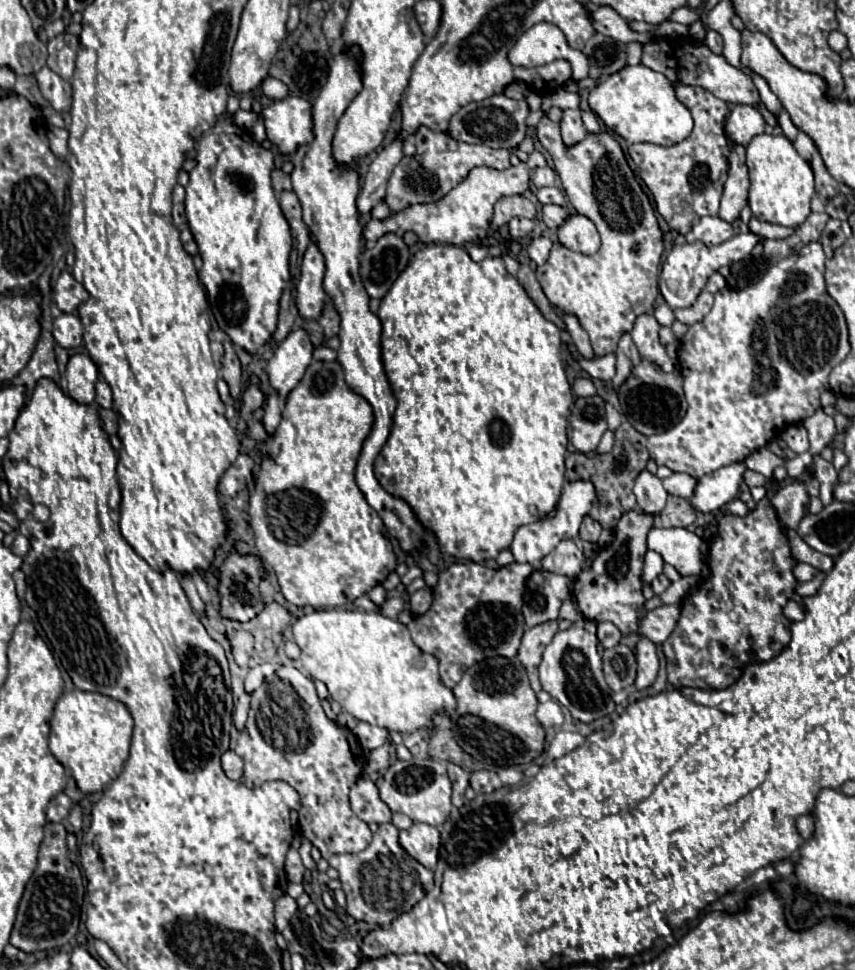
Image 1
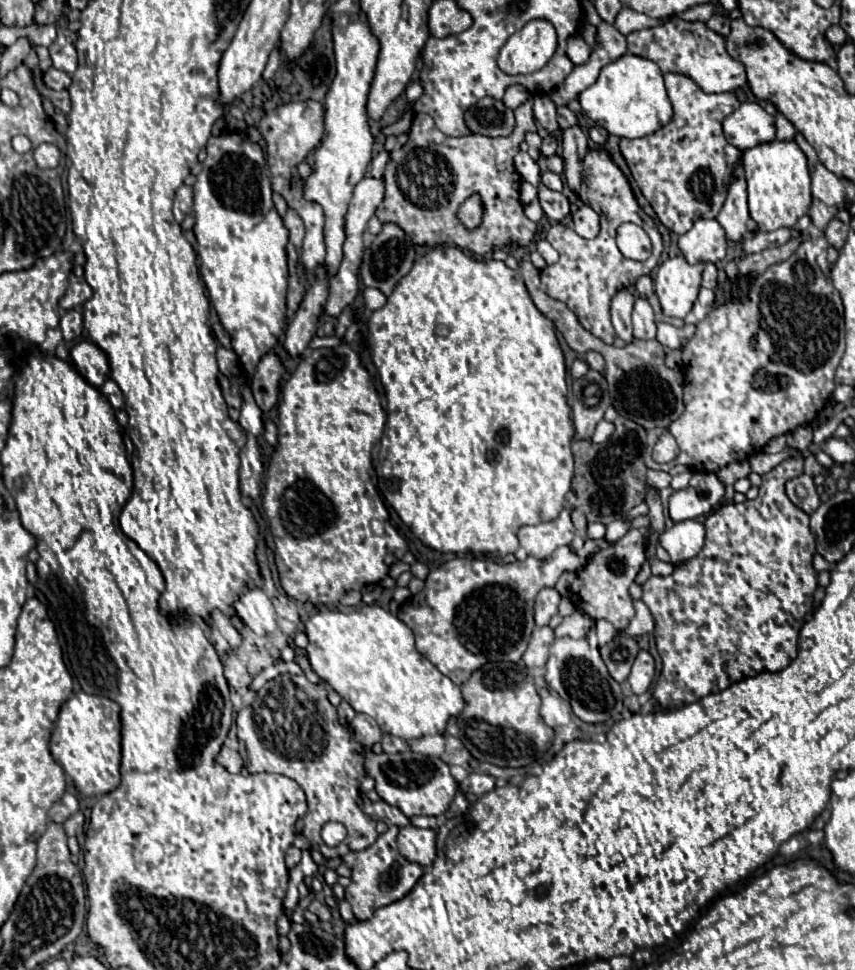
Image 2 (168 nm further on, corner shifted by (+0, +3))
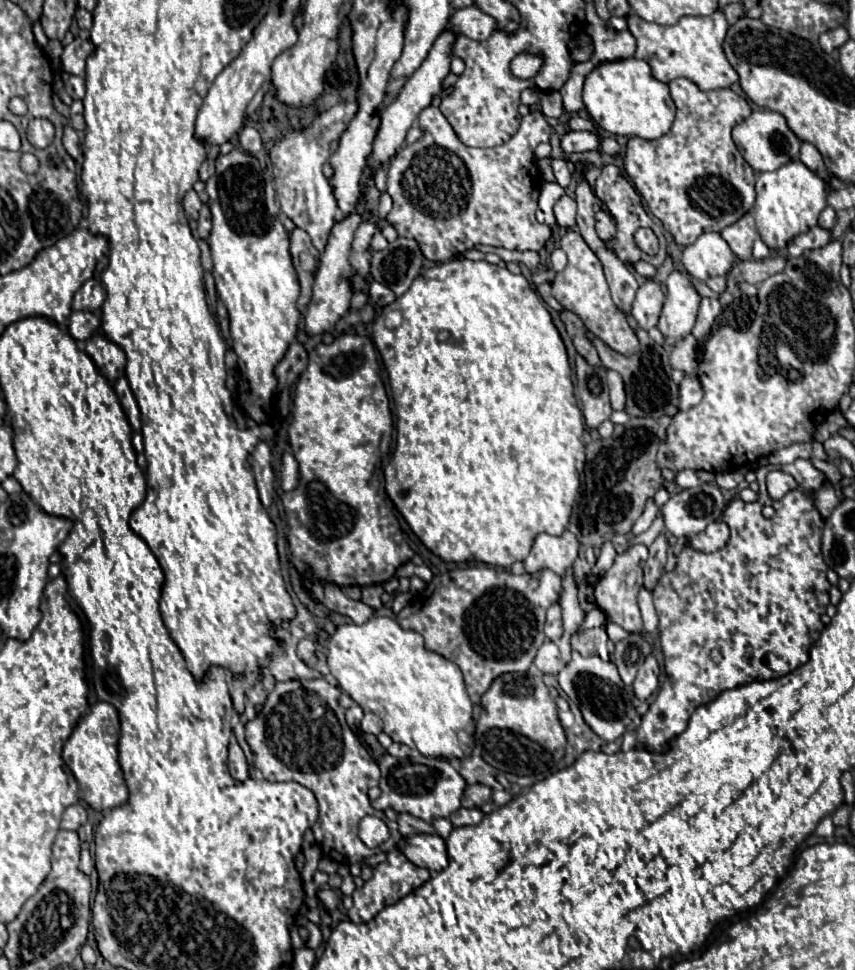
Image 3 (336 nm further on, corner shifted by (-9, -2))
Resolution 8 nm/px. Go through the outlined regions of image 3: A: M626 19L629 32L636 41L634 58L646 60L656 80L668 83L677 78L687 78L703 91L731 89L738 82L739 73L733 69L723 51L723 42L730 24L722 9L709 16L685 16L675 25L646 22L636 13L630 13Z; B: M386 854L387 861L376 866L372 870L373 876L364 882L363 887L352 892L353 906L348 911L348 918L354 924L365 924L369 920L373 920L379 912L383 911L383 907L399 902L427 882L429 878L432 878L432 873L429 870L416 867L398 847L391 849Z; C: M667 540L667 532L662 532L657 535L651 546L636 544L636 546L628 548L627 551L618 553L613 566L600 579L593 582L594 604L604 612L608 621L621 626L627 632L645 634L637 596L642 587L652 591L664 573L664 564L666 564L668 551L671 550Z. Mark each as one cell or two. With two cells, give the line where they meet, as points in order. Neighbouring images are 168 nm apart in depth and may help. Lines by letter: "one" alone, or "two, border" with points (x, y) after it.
A: one
B: one
C: two, border (648, 547), (645, 563), (642, 567), (644, 586)

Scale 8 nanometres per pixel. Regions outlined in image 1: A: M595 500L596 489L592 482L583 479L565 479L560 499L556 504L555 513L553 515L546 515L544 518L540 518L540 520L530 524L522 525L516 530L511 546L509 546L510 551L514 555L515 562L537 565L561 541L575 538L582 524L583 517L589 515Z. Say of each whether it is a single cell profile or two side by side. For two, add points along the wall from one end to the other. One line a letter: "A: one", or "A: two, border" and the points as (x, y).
A: one

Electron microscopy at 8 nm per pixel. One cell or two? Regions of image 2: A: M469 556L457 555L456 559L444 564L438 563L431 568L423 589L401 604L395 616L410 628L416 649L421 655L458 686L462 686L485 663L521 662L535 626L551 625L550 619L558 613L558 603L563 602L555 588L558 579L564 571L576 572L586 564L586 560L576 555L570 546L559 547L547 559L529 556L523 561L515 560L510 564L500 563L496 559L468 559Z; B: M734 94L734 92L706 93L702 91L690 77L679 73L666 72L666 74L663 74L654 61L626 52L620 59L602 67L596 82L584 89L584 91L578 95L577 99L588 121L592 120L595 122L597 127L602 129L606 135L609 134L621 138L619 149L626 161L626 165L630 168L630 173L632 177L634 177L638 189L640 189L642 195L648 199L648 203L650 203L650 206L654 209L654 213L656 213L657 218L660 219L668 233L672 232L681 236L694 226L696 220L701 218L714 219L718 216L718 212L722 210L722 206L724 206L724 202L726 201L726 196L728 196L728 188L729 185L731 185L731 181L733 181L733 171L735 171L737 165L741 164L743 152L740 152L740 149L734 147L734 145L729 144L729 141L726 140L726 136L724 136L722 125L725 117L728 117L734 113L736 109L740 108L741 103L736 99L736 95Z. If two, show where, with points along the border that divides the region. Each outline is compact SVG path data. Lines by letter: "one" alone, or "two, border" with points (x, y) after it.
A: two, border (554, 588), (544, 587), (535, 597), (533, 615), (535, 625)
B: two, border (663, 74), (664, 88), (672, 108), (671, 118), (650, 134), (637, 138), (621, 138)

